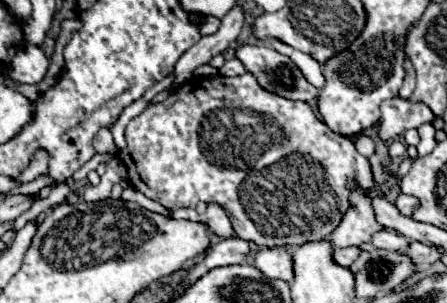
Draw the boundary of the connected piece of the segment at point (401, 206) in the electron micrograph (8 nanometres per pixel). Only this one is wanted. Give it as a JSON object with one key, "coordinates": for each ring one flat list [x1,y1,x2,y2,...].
{"coordinates":[[402,194,398,196,396,200,396,208,404,214,404,216,412,216,412,212,420,206,420,200,416,196,408,196,408,194]]}

